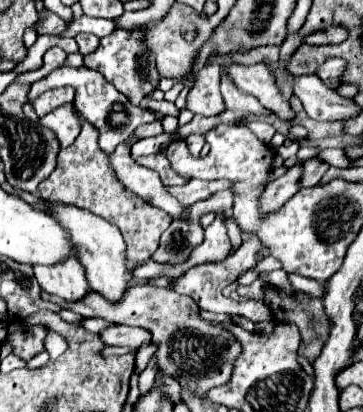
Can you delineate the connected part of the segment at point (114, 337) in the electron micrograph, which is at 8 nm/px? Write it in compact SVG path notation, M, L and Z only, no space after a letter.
M106 326L98 332L98 336L108 346L142 346L144 342L150 342L150 332L142 328L126 328L126 326Z

